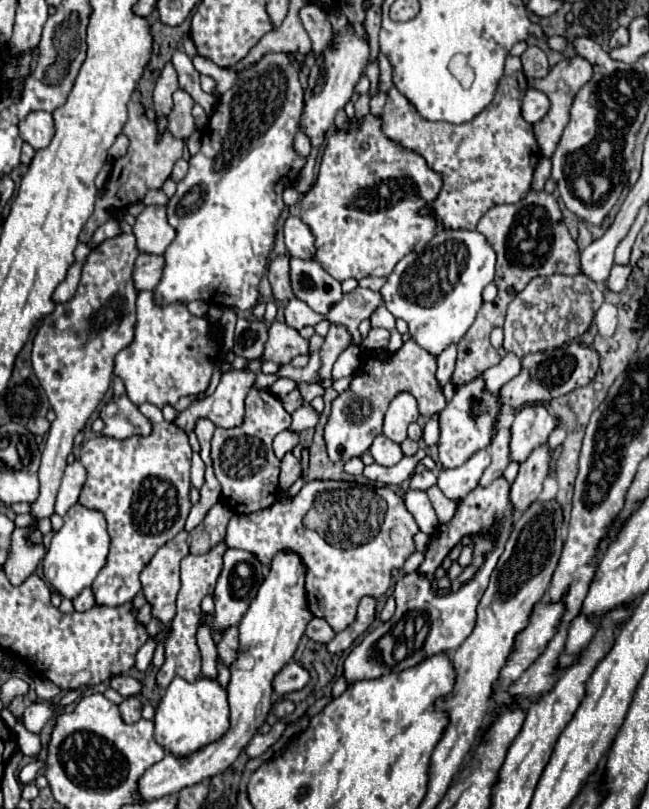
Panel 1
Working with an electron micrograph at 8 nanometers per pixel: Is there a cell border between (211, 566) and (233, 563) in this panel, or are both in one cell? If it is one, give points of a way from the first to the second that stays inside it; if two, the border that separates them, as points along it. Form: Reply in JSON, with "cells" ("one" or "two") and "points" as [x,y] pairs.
{"cells":"two","points":[[214,594],[218,582],[218,577],[220,577],[220,573],[223,569],[223,556],[229,548]]}

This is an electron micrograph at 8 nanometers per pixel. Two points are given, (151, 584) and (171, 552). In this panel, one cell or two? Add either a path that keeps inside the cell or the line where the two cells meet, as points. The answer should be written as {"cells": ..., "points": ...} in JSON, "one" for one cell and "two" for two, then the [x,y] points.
{"cells":"one","points":[[168,566]]}

